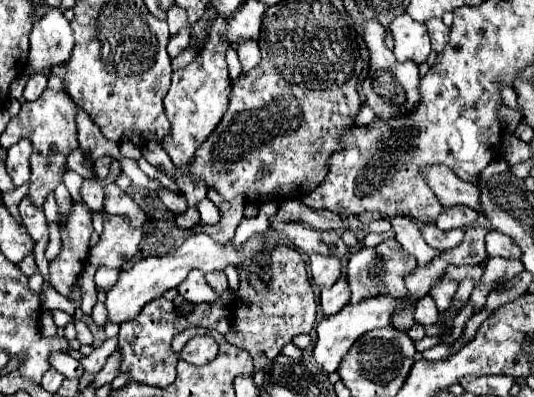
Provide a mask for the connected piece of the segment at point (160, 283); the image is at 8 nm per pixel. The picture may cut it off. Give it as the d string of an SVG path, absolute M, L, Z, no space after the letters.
M197 232L197 234L189 236L175 252L169 252L165 256L151 256L141 262L135 262L129 270L123 270L119 274L119 282L115 284L113 290L107 292L105 304L109 310L109 320L125 322L125 320L135 318L147 302L159 298L163 292L167 292L171 288L177 288L193 268L203 270L203 272L221 272L221 270L225 270L227 264L233 264L235 270L239 270L239 266L245 260L255 260L263 252L263 244L265 244L263 236L253 236L239 250L235 250L233 244L221 246L211 236Z

